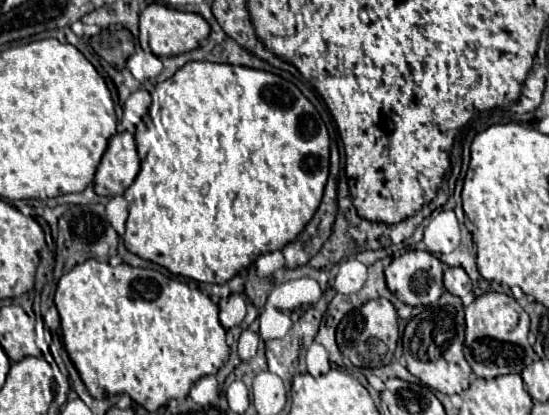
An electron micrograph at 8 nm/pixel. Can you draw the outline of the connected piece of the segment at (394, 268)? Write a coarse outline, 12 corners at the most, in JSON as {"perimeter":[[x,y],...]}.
{"perimeter":[[407,250],[385,266],[389,290],[409,306],[443,294],[443,264]]}

